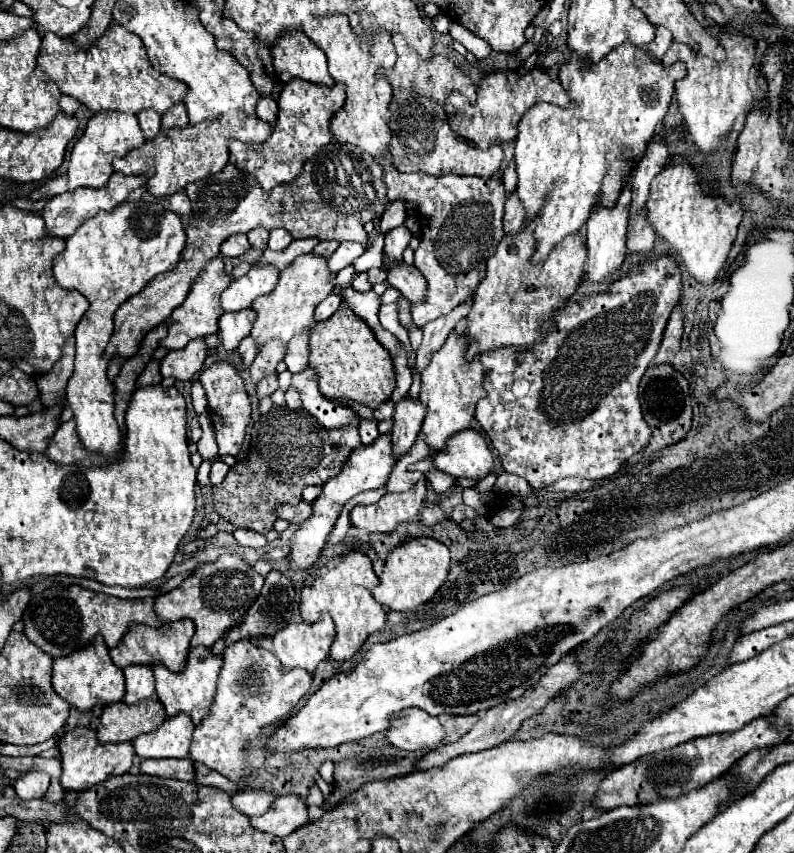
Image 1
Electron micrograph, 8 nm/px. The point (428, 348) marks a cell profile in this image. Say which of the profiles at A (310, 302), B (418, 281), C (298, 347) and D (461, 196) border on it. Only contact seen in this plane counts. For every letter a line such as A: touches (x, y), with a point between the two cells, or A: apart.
A: apart
B: apart
C: apart
D: touches (447, 313)

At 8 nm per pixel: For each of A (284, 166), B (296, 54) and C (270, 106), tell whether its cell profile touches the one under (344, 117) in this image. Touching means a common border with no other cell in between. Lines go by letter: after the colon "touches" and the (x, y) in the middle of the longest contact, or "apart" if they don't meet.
A: touches (339, 109)
B: touches (322, 51)
C: apart

